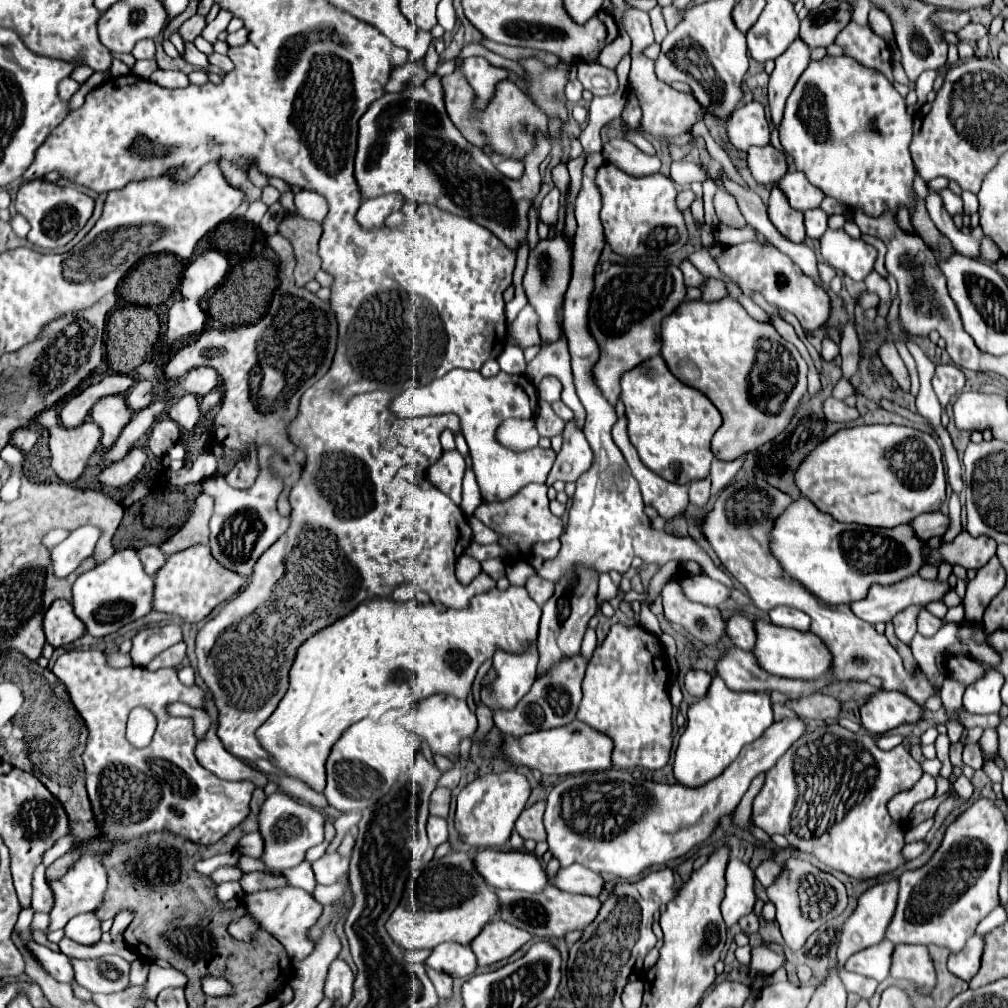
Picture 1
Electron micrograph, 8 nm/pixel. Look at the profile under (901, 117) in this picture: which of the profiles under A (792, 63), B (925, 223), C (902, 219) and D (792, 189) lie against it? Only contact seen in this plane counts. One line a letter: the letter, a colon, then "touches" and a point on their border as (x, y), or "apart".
A: touches (789, 94)
B: touches (915, 205)
C: touches (904, 207)
D: touches (810, 182)

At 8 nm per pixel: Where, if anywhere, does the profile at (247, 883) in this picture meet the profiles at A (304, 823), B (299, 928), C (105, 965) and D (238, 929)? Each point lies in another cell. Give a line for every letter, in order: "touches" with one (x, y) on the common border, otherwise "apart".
A: touches (273, 876)
B: touches (267, 889)
C: apart
D: apart

